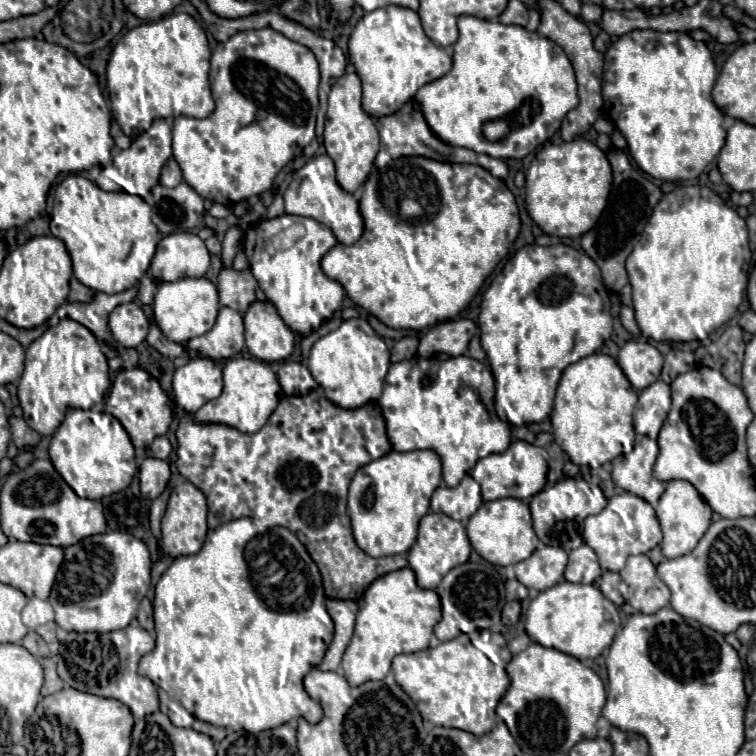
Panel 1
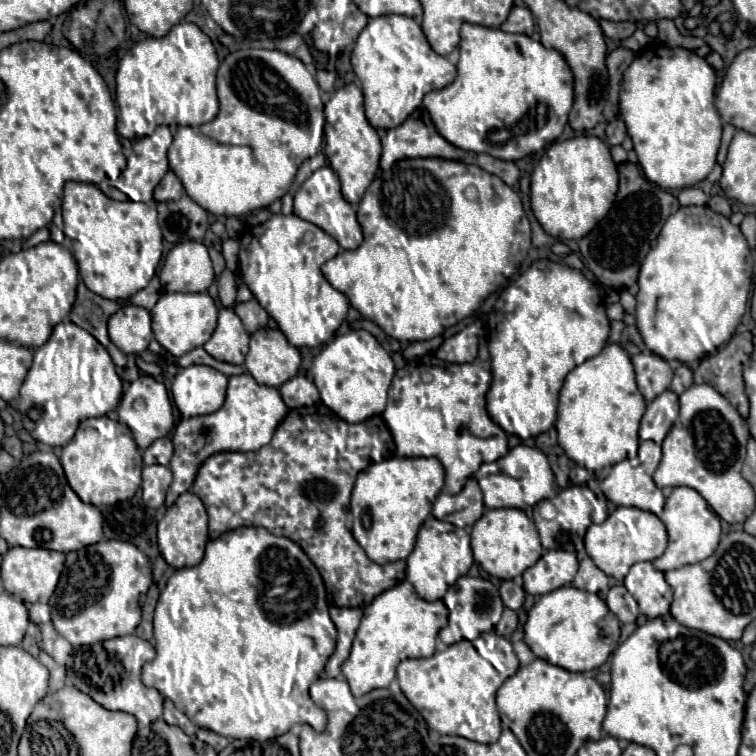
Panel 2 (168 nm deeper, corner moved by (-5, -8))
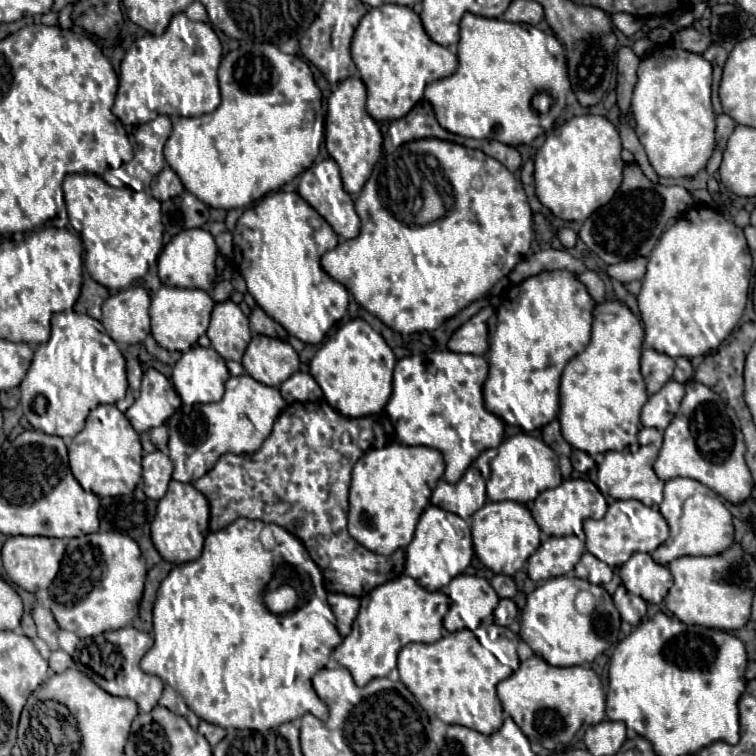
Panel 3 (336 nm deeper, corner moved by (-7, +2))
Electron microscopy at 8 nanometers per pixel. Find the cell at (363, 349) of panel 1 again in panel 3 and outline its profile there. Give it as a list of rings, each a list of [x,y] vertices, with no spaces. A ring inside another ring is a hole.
[[[353,318],[335,330],[317,350],[309,364],[311,376],[321,386],[325,400],[339,414],[349,418],[379,414],[391,396],[391,376],[395,368],[395,354],[365,320]]]

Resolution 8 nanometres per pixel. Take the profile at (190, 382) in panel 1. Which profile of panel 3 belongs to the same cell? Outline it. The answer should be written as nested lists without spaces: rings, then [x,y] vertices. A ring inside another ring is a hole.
[[[195,344],[173,366],[171,380],[185,404],[219,402],[223,386],[229,380],[229,370],[213,348]]]

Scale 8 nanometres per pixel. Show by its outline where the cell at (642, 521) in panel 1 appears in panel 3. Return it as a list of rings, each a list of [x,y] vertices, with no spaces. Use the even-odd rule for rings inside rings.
[[[615,500],[607,508],[607,514],[601,520],[585,520],[585,546],[587,552],[597,556],[609,566],[621,566],[635,552],[653,552],[669,538],[669,526],[659,510],[641,504],[639,500]]]

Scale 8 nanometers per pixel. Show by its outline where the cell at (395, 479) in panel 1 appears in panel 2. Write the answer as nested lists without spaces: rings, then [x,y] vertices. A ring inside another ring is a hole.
[[[397,457],[375,462],[357,476],[351,494],[353,536],[365,554],[377,564],[405,560],[421,524],[431,514],[437,494],[443,490],[443,464],[434,457]]]

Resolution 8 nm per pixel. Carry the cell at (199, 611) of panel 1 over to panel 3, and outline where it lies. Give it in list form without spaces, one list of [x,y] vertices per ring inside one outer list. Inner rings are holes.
[[[239,518],[235,520],[233,524],[229,524],[227,528],[223,530],[217,530],[215,532],[210,531],[205,538],[203,554],[201,558],[193,560],[193,562],[187,562],[187,564],[179,564],[179,566],[173,566],[173,570],[169,572],[169,576],[161,582],[159,590],[157,590],[157,600],[155,600],[155,606],[153,606],[153,638],[155,638],[155,644],[153,648],[143,656],[141,660],[141,668],[147,672],[147,674],[155,674],[159,676],[163,682],[167,682],[169,686],[173,686],[183,698],[185,698],[185,704],[199,716],[203,718],[205,722],[211,722],[215,726],[221,726],[221,728],[236,728],[239,730],[253,730],[256,732],[264,733],[275,726],[281,726],[283,722],[291,722],[291,720],[297,720],[301,718],[303,714],[311,712],[313,716],[317,716],[319,720],[327,720],[329,716],[329,710],[327,706],[319,700],[319,696],[315,694],[313,686],[311,686],[311,678],[317,670],[321,670],[331,652],[343,642],[343,638],[339,636],[339,632],[333,624],[335,624],[335,616],[327,604],[327,592],[325,590],[315,590],[313,586],[313,594],[311,598],[303,604],[303,610],[293,610],[293,612],[287,612],[287,614],[273,614],[273,612],[267,612],[265,610],[265,604],[263,604],[263,590],[267,586],[267,582],[273,578],[273,570],[275,566],[279,566],[283,562],[283,556],[281,556],[281,550],[275,548],[275,550],[265,550],[261,540],[259,540],[259,534],[263,530],[263,522],[259,520],[249,520],[249,518]]]

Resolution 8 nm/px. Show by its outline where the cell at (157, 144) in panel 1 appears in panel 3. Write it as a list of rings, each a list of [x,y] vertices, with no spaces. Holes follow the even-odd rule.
[[[157,116],[155,120],[139,126],[133,134],[135,156],[131,162],[118,169],[108,169],[103,179],[116,188],[128,186],[135,191],[144,190],[165,166],[163,146],[171,130],[169,116]]]

